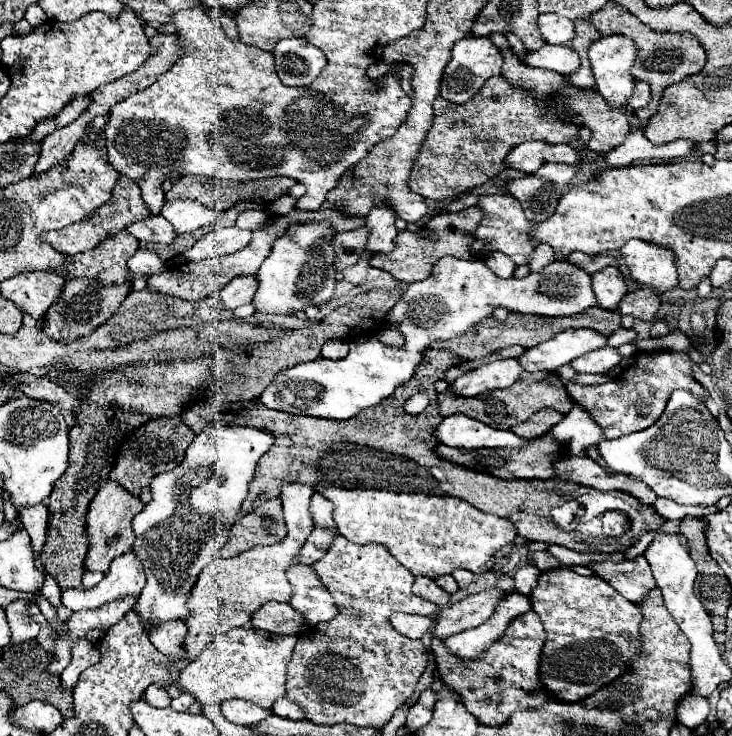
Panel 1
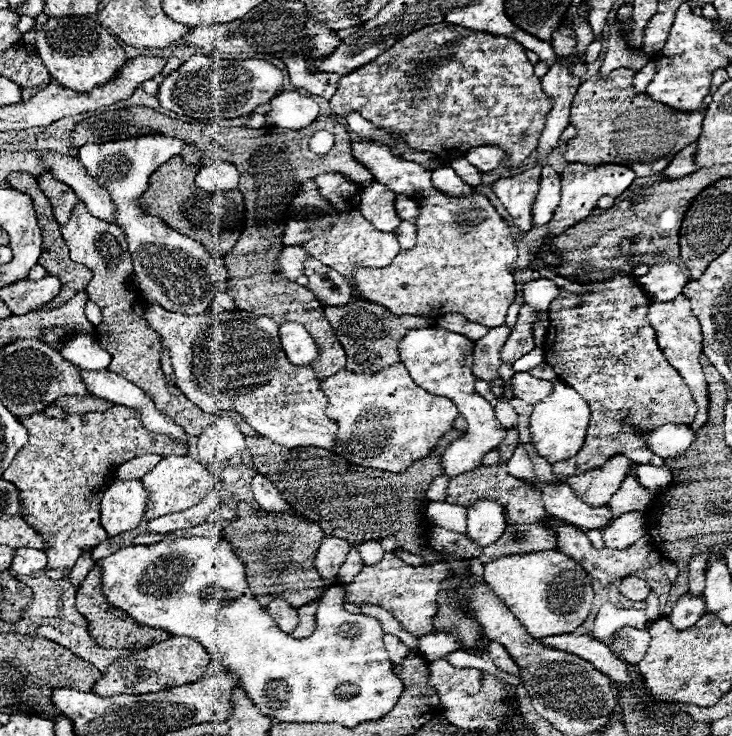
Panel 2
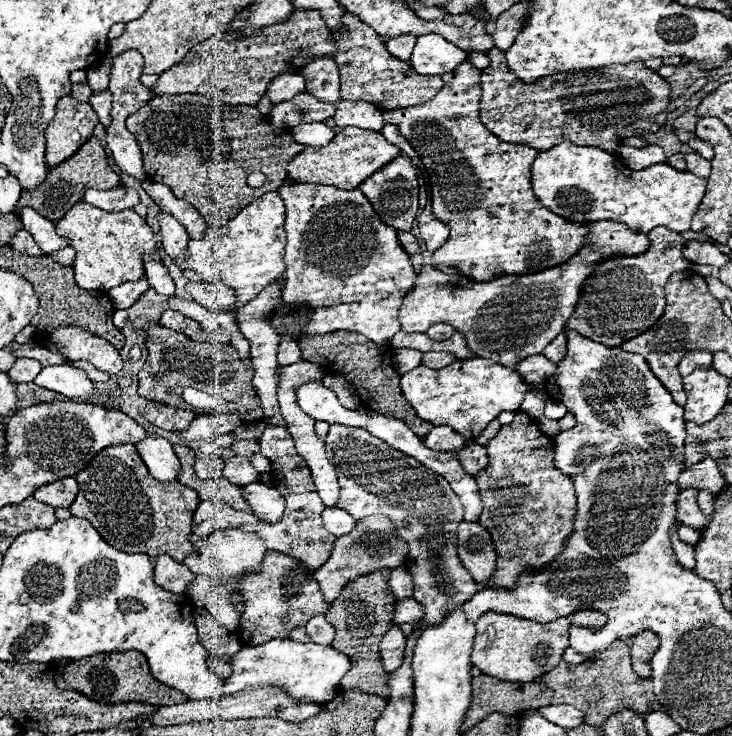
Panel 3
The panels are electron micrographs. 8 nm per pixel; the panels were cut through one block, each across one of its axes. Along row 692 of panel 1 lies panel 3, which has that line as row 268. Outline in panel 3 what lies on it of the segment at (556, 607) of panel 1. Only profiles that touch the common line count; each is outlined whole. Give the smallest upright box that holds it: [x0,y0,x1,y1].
[398,220,650,368]

